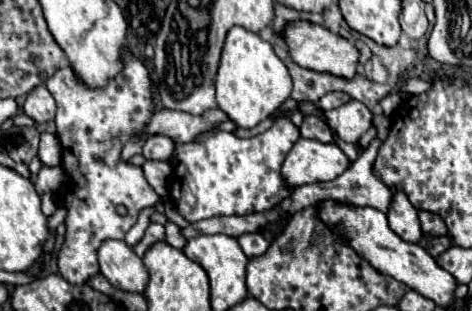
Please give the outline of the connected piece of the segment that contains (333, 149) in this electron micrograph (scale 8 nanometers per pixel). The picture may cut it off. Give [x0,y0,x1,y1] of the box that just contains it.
[281,139,349,189]

